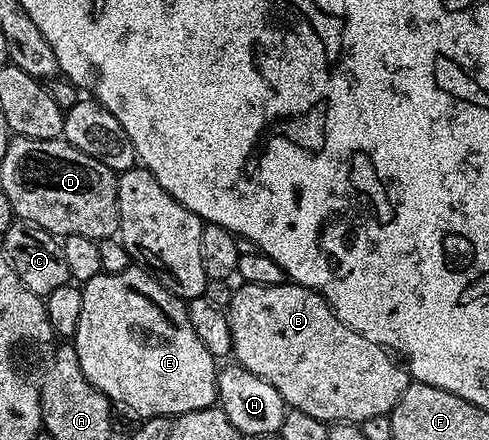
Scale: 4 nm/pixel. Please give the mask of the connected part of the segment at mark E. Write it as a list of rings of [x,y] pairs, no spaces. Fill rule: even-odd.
[[[139,266],[127,268],[118,274],[99,272],[94,278],[83,281],[80,293],[82,294],[82,315],[78,318],[78,330],[74,337],[74,347],[78,354],[78,366],[82,366],[82,374],[86,374],[89,382],[113,405],[119,406],[119,404],[121,404],[122,407],[129,408],[129,410],[136,415],[136,418],[147,418],[150,416],[170,416],[175,418],[186,414],[190,410],[210,408],[217,403],[217,357],[212,356],[210,350],[206,350],[206,346],[202,346],[202,338],[198,338],[198,334],[194,334],[194,326],[190,326],[187,303],[181,300],[180,297],[170,294],[170,290],[163,288],[160,283],[152,277],[151,272]]]

